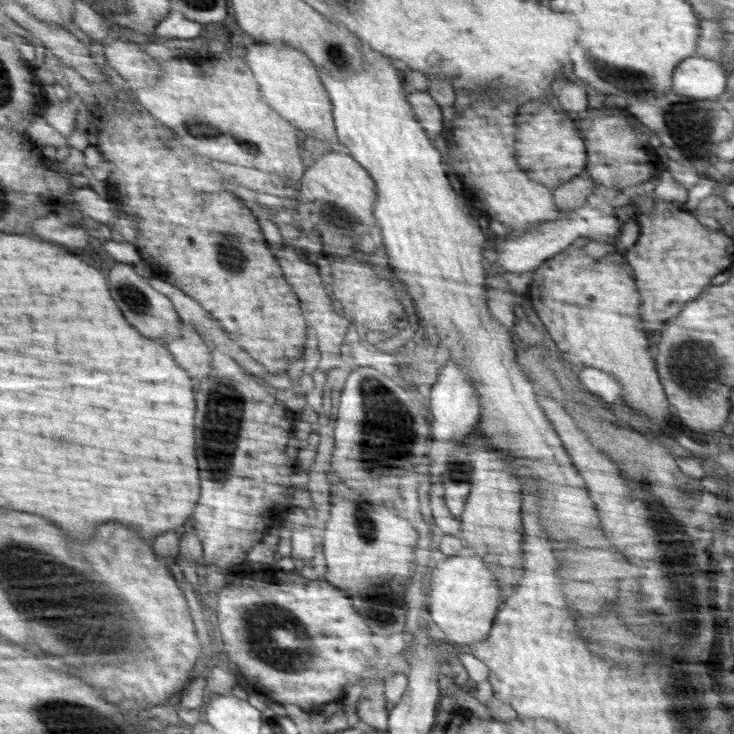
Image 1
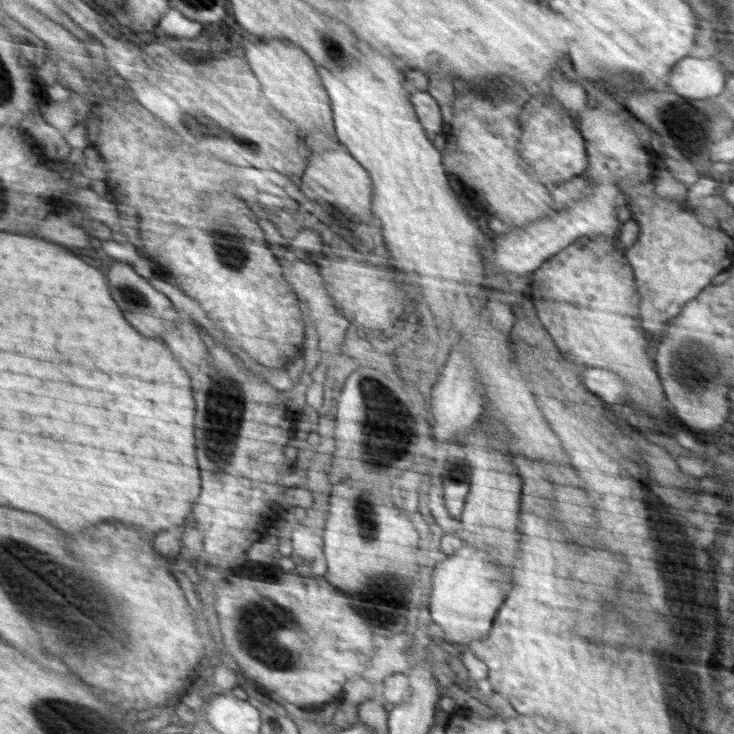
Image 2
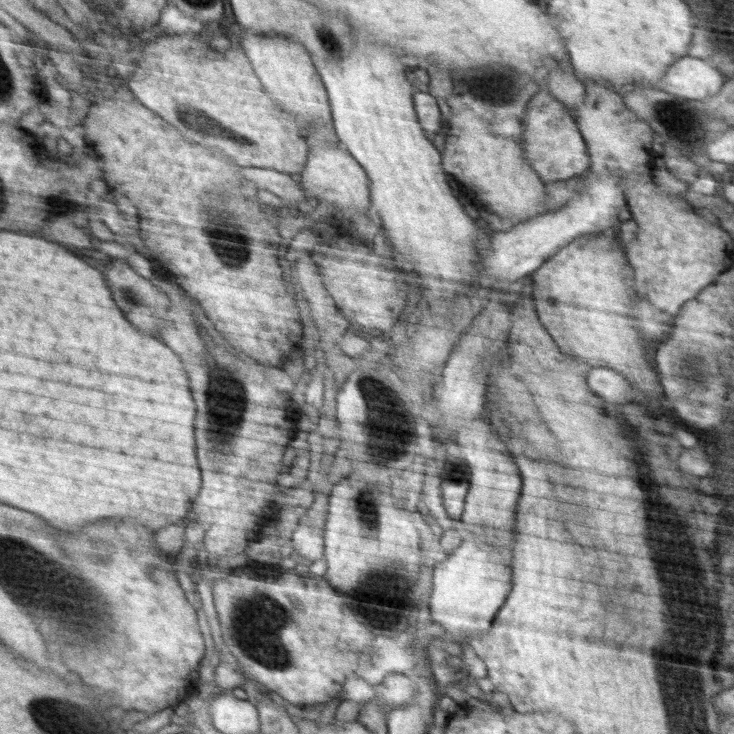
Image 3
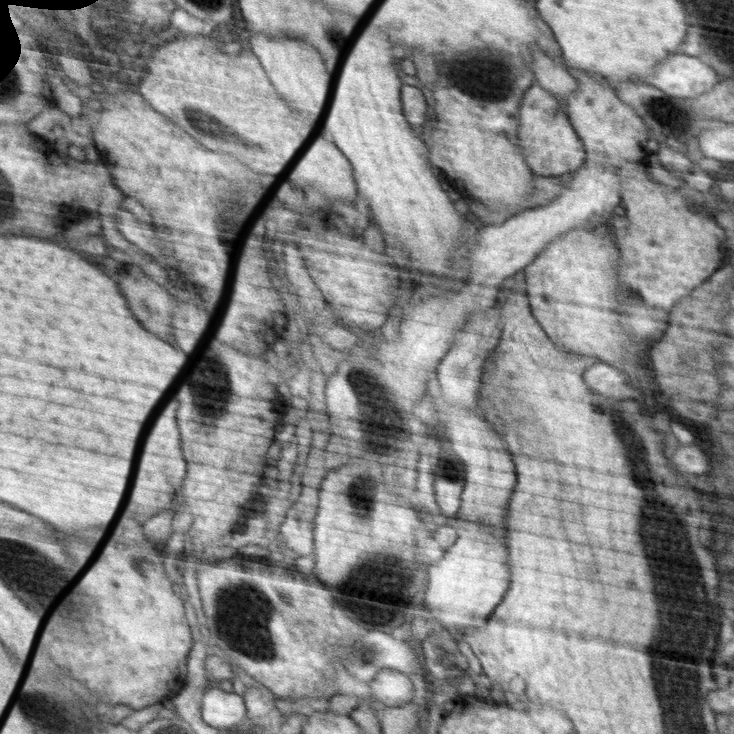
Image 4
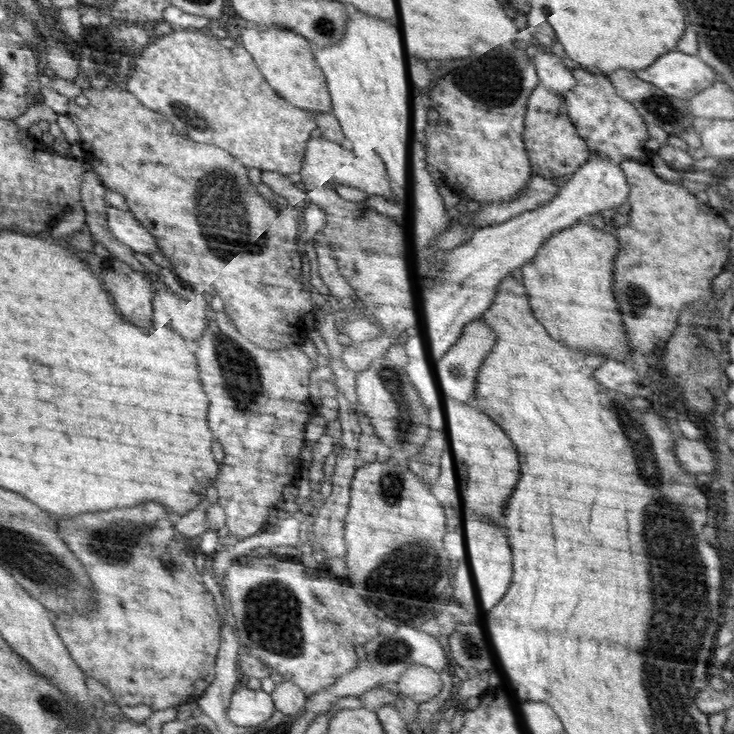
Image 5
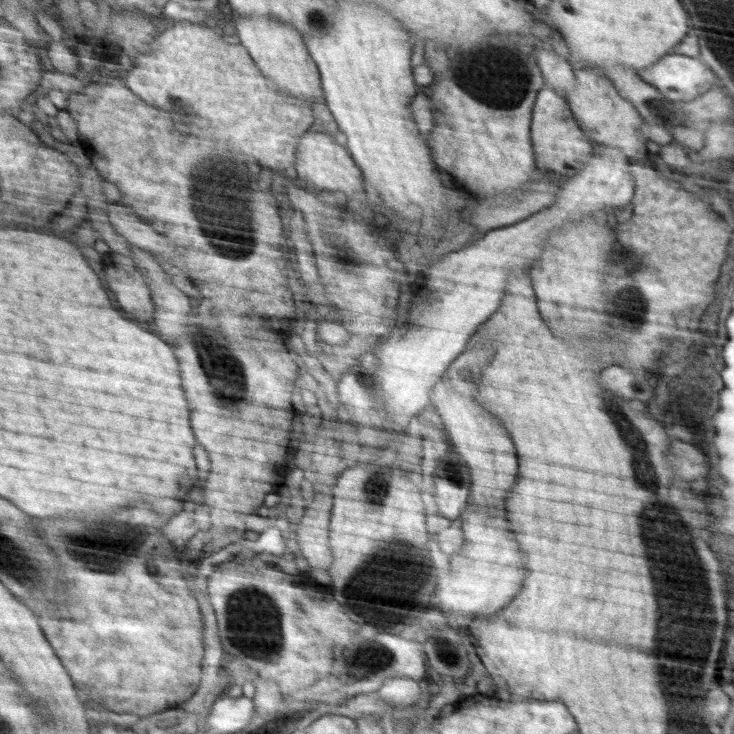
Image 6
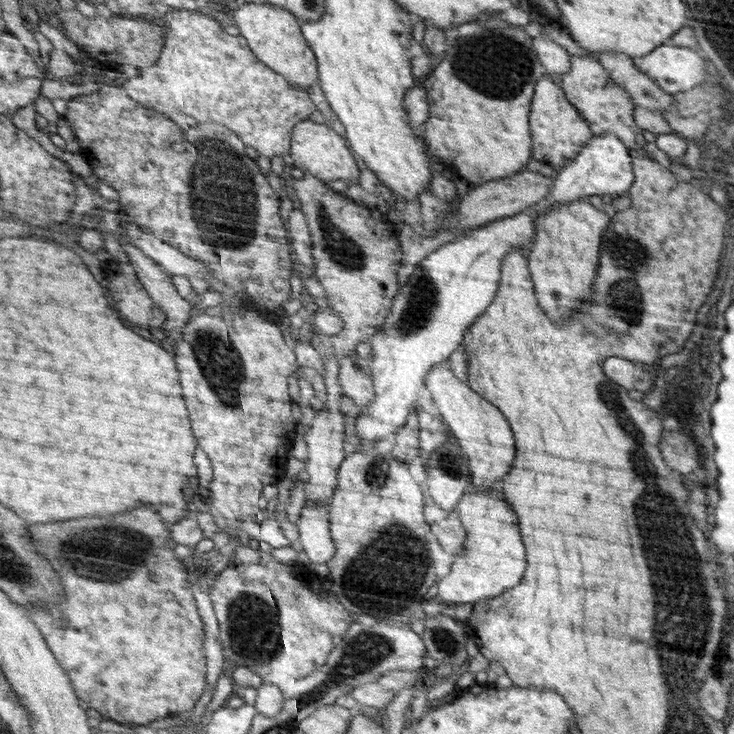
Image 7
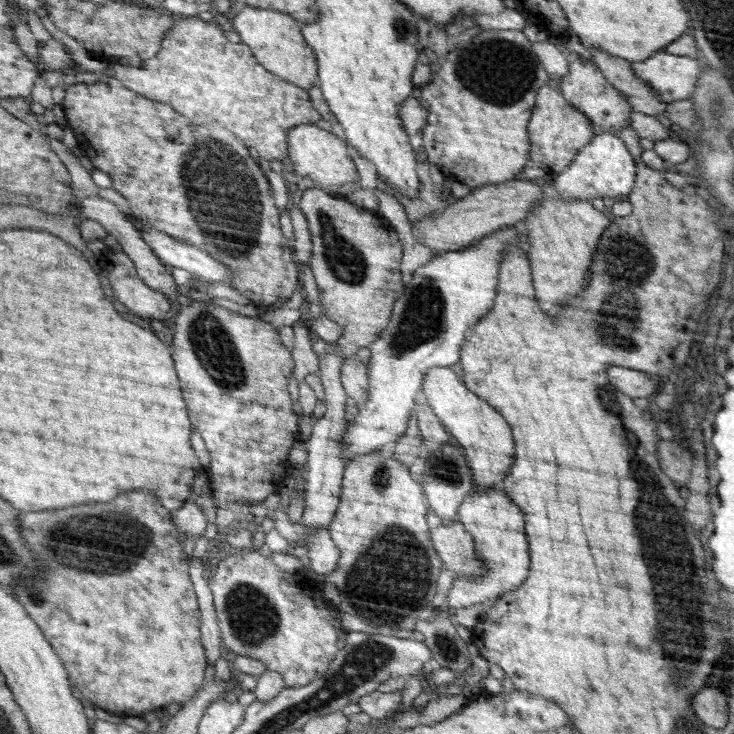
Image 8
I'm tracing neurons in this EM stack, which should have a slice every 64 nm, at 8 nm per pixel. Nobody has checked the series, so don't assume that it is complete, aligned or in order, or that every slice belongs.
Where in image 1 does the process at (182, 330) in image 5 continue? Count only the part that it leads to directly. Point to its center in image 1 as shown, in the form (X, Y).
(189, 351)

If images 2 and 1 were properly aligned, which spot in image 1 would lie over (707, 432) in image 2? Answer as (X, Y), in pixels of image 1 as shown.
(707, 432)

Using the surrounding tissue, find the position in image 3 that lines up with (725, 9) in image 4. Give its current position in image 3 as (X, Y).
(728, 11)

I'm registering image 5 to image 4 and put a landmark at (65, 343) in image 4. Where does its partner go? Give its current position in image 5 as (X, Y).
(51, 340)

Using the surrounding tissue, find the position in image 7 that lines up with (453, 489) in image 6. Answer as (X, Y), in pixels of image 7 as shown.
(451, 480)

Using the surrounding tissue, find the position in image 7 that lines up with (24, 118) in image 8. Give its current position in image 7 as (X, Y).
(26, 127)

